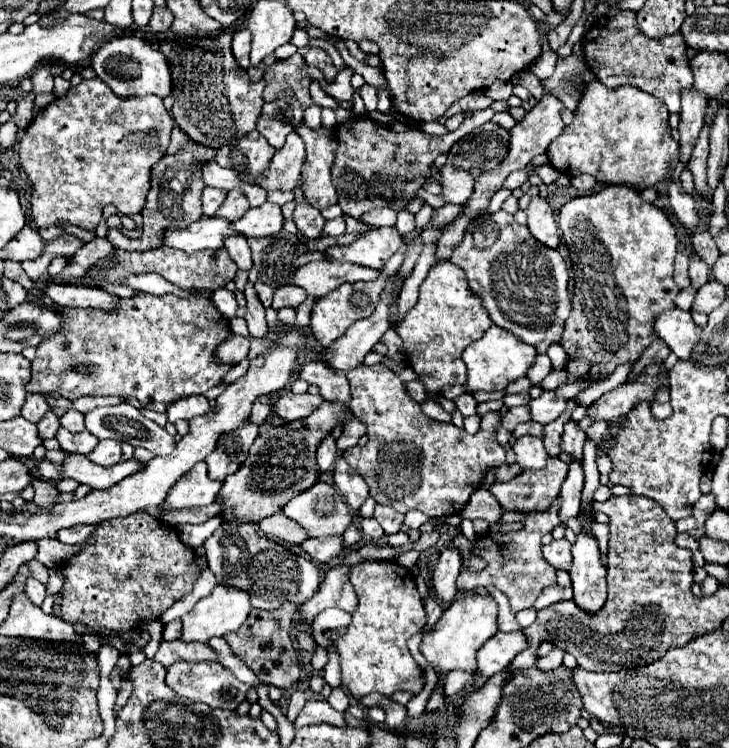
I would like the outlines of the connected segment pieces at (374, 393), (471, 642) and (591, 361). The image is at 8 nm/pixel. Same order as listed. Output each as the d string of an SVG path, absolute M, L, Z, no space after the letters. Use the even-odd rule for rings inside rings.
M384 363L372 367L360 365L352 369L346 377L350 381L352 395L350 409L362 423L366 423L368 443L364 447L352 447L344 451L342 457L348 461L352 469L356 469L364 477L364 481L370 487L370 495L376 499L376 503L390 505L398 513L418 509L428 517L456 515L464 509L470 495L476 489L480 489L486 471L504 463L504 449L496 441L496 425L500 423L498 413L486 413L481 417L480 429L476 435L468 435L464 429L458 429L452 423L438 423L428 419L422 413L420 403L408 395L406 385Z
M464 593L456 601L452 601L442 617L434 623L430 631L422 635L420 651L426 657L426 661L440 673L448 673L454 669L462 671L476 671L476 653L488 641L496 631L496 617L498 617L498 605L492 599L492 595L478 595L478 593Z
M604 185L598 193L574 197L562 205L558 225L570 249L574 269L572 313L562 337L562 345L568 353L566 371L570 373L570 383L576 379L592 379L602 373L610 375L618 365L640 359L642 351L656 339L652 329L654 317L674 309L674 297L680 293L672 279L678 251L676 229L656 205L644 201L640 193L628 185Z

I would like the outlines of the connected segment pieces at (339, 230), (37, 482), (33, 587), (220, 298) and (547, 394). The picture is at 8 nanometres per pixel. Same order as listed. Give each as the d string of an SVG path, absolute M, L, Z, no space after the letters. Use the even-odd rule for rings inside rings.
M336 217L336 219L330 219L326 221L324 229L322 229L322 235L326 237L340 237L346 233L346 223L344 223L344 217Z
M34 479L32 485L34 485L34 489L36 489L32 503L34 503L34 507L36 507L38 511L46 511L46 509L50 509L54 503L58 503L58 489L56 489L54 483L44 481L44 479Z
M30 577L28 581L26 581L26 595L30 597L30 601L34 603L34 605L42 605L42 601L44 601L44 597L46 597L46 587L38 581L38 579L34 579L34 577Z
M218 289L212 293L212 303L216 305L216 309L226 317L226 319L232 319L236 315L236 309L238 309L238 303L234 299L234 293L228 291L228 289Z
M542 391L542 395L538 399L530 401L532 419L542 423L542 425L558 419L564 413L564 409L566 409L566 401L568 399L558 397L554 391Z

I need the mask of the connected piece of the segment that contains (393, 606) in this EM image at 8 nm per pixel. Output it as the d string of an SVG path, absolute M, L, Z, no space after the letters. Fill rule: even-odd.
M362 561L354 565L352 585L360 599L352 623L342 635L331 638L340 655L342 683L352 697L372 691L390 697L396 691L418 695L424 689L424 673L406 649L406 641L426 625L426 611L412 571L394 561Z

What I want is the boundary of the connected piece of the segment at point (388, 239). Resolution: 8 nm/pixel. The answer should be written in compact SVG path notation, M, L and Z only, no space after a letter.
M378 227L348 245L334 245L324 251L326 259L346 261L370 269L382 269L384 263L402 245L402 237L394 227Z

